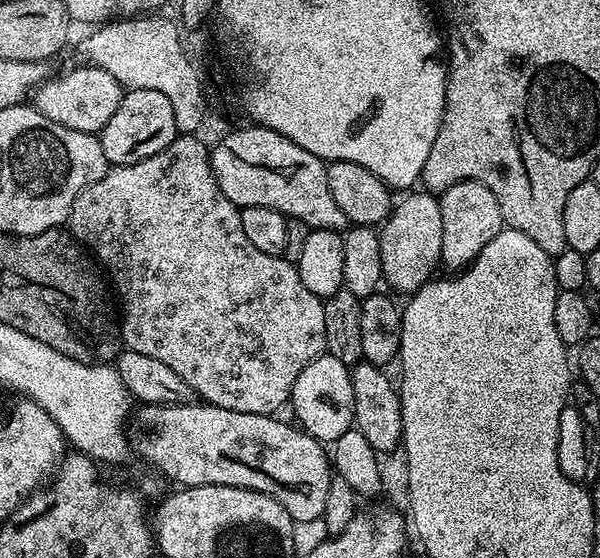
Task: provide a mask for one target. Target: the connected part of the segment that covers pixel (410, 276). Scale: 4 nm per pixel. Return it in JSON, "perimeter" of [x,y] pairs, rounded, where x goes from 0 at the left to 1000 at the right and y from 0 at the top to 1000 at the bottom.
{"perimeter":[[[690,339],[672,349],[677,351],[665,364],[662,358],[652,369],[650,385],[630,414],[633,475],[642,513],[650,513],[652,523],[688,525],[725,498],[728,486],[723,484],[728,478],[732,482],[737,471],[735,427],[740,423],[740,412],[728,348],[708,339]]]}

